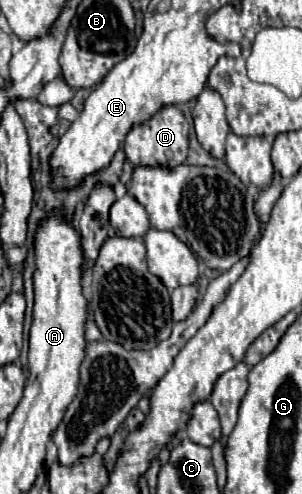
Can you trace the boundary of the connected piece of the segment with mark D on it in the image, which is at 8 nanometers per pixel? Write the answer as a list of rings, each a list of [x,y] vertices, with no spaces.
[[[176,105],[164,107],[148,123],[132,127],[132,131],[126,135],[126,141],[122,143],[122,149],[134,167],[150,165],[150,167],[174,169],[176,165],[184,163],[188,157],[188,123],[182,111]]]

